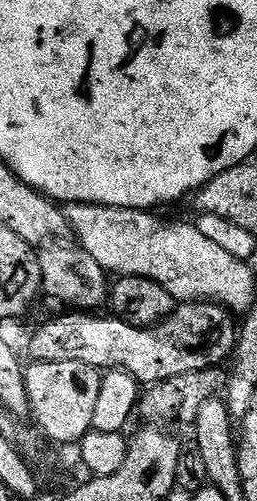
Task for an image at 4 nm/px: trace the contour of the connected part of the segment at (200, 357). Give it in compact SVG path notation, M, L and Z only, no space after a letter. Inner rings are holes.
M187 302L179 305L173 314L165 318L163 322L159 322L156 326L133 326L125 322L123 318L117 316L109 316L110 318L98 318L102 316L91 316L86 312L62 312L59 318L54 318L51 322L40 327L38 331L30 338L30 358L36 362L63 362L64 360L72 360L80 364L88 364L92 369L99 372L109 372L111 370L123 370L128 372L140 383L143 387L150 387L160 381L166 381L170 377L180 376L182 373L187 373L189 370L212 369L221 367L233 355L235 346L238 345L239 327L236 325L235 315L231 314L225 306L219 306L216 302Z

